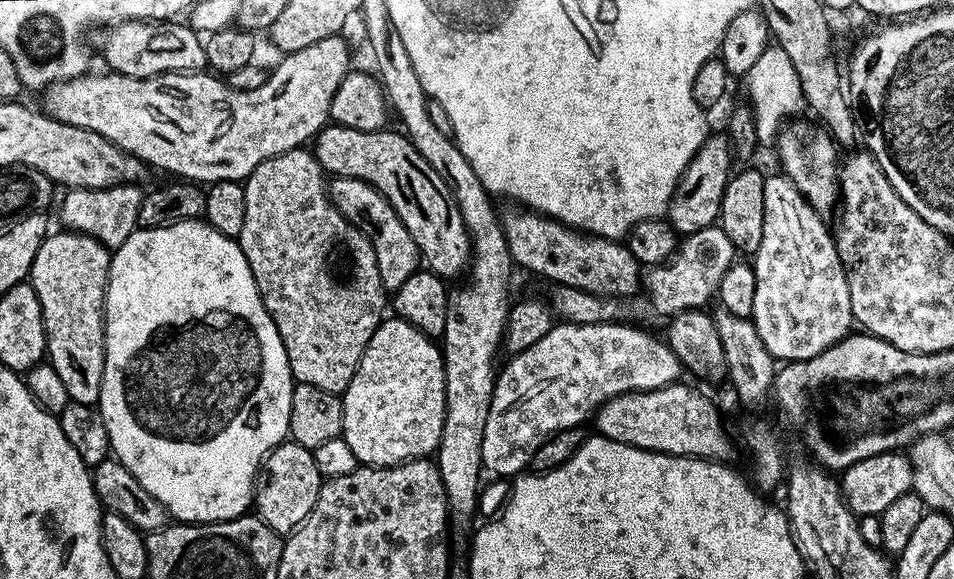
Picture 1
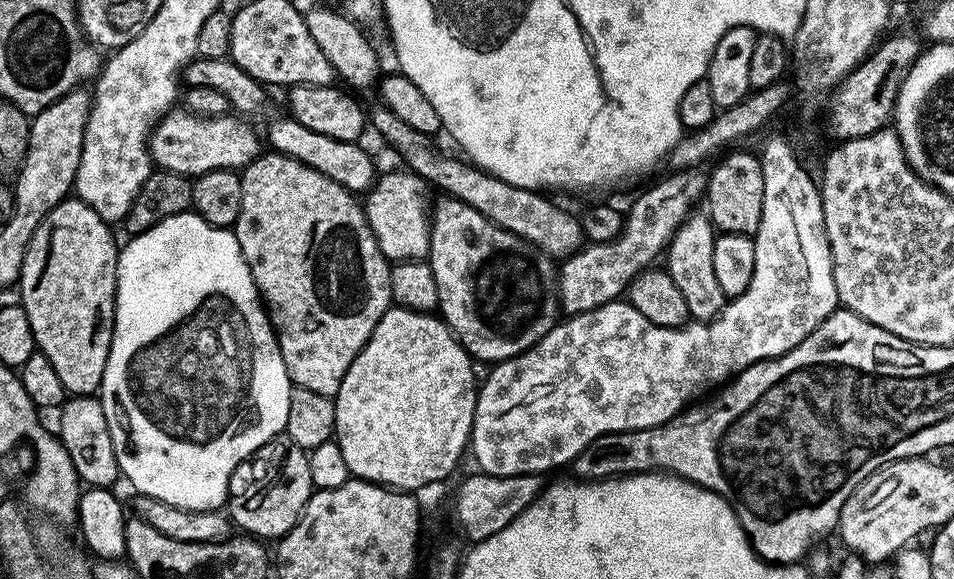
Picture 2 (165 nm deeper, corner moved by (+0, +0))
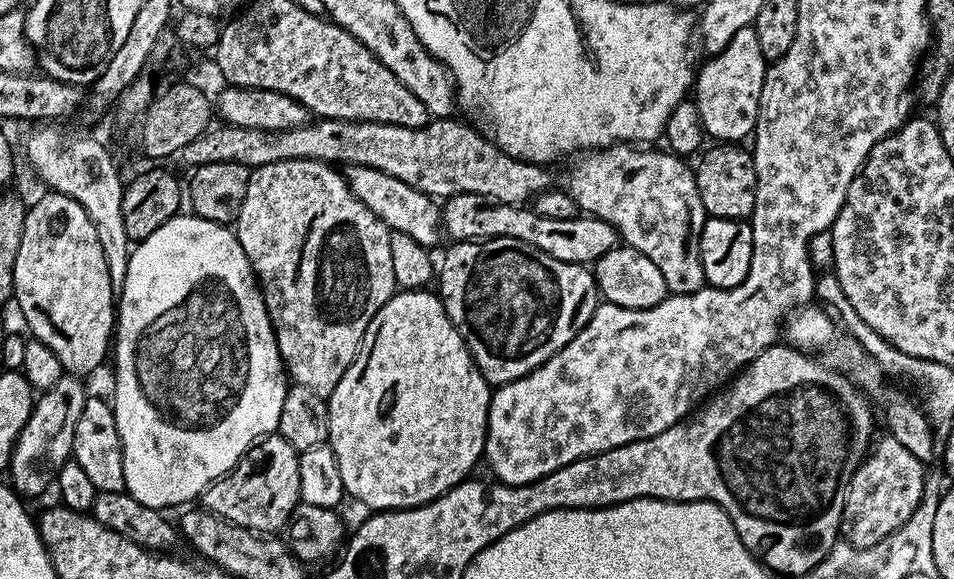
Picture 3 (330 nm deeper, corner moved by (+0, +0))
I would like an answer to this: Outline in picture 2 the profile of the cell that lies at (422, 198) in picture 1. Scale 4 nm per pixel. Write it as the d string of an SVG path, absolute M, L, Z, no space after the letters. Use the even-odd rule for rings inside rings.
M451 198L440 199L444 200L437 204L435 201L430 216L432 237L426 261L434 270L434 282L438 282L438 312L473 361L489 360L489 365L495 366L501 360L509 360L533 348L561 319L558 268L553 257L542 249L499 228L469 204Z

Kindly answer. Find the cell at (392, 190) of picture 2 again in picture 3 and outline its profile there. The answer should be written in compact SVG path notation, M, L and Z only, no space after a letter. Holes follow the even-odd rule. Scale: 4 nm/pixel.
M458 194L447 197L442 204L442 228L449 241L493 240L494 238L518 238L546 254L558 258L558 262L595 265L601 256L621 243L616 227L597 216L579 214L574 218L555 219L540 217L531 207L518 204L499 204L482 194Z

